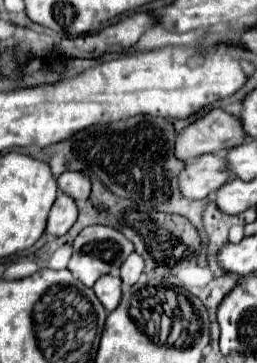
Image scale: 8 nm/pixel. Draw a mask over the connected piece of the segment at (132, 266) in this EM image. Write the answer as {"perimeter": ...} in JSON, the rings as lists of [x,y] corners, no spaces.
{"perimeter":[[[132,253],[132,255],[124,261],[124,265],[120,267],[120,279],[122,279],[124,287],[134,285],[134,283],[138,281],[142,269],[144,269],[144,259],[140,259],[140,255]]]}

